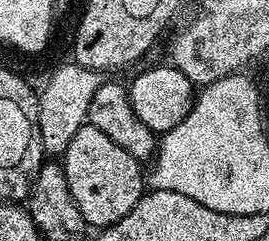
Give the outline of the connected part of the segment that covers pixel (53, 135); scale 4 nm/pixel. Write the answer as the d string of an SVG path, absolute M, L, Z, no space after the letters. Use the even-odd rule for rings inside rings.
M66 60L45 82L45 87L39 90L37 100L37 115L39 116L39 140L42 151L49 156L64 156L67 144L79 128L86 125L89 117L91 96L99 92L103 74L100 70L83 68L72 60Z

